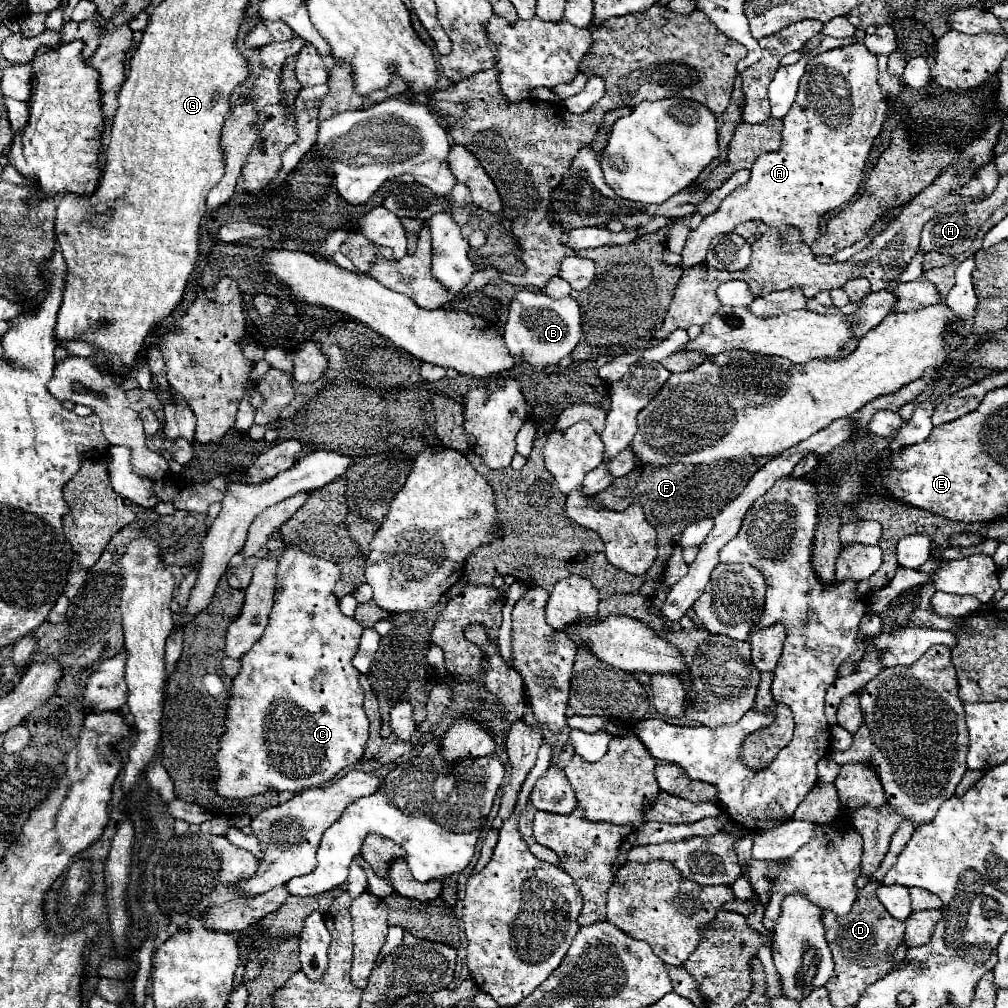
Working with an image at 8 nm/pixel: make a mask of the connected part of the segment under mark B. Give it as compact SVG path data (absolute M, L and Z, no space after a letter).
M523 290L509 304L509 316L505 322L505 344L511 354L523 356L533 366L559 364L569 356L581 338L581 310L575 298L551 298L543 292Z

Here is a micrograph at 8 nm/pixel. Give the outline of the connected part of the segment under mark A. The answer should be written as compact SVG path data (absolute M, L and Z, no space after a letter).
M865 44L811 56L795 104L783 118L781 148L761 154L751 168L749 182L731 192L721 208L705 216L701 226L689 234L679 268L687 270L705 262L709 242L747 220L761 220L769 228L777 228L781 236L795 226L803 232L803 244L813 246L821 236L819 216L847 204L859 188L863 166L873 164L867 154L873 154L873 140L891 100L879 88L878 73L877 56Z

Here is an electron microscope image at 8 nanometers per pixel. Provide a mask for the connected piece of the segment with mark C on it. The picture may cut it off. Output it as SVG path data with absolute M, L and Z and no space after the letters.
M285 544L283 554L279 558L279 592L275 594L275 604L271 610L271 620L267 626L267 632L263 634L263 638L241 658L243 668L239 672L237 678L233 678L233 692L229 698L229 710L227 710L227 732L221 736L221 750L217 754L217 764L221 770L221 784L217 784L217 792L229 798L249 798L249 796L257 796L269 790L277 790L277 792L303 792L307 788L313 786L321 786L325 782L329 782L339 770L347 768L347 766L355 766L361 756L363 750L367 746L367 734L369 734L369 720L363 712L363 688L359 684L359 672L355 670L355 666L351 664L353 656L355 656L355 648L359 646L359 632L363 632L361 624L355 618L347 618L341 614L339 610L339 600L333 594L333 588L339 580L339 566L335 562L327 562L323 558L315 558L305 554L301 548Z

